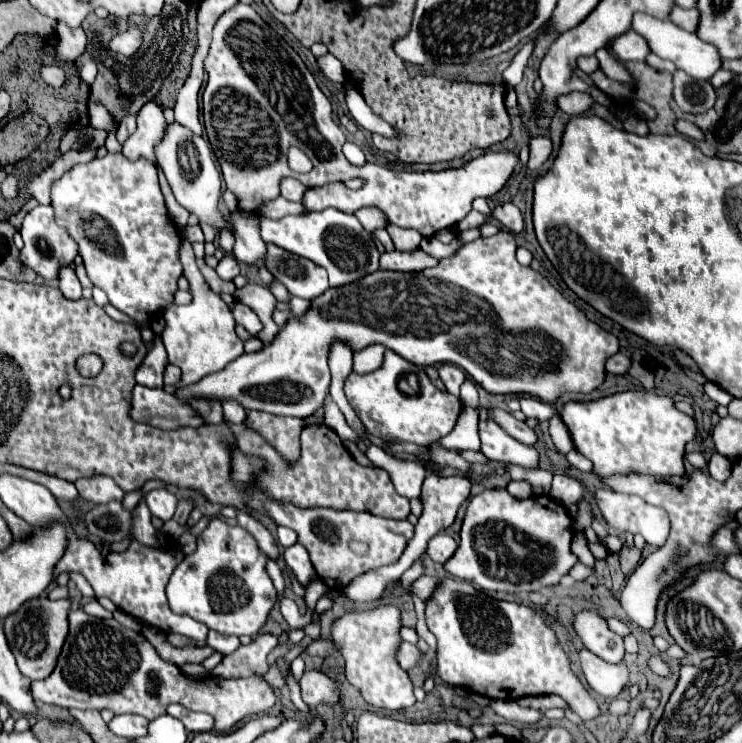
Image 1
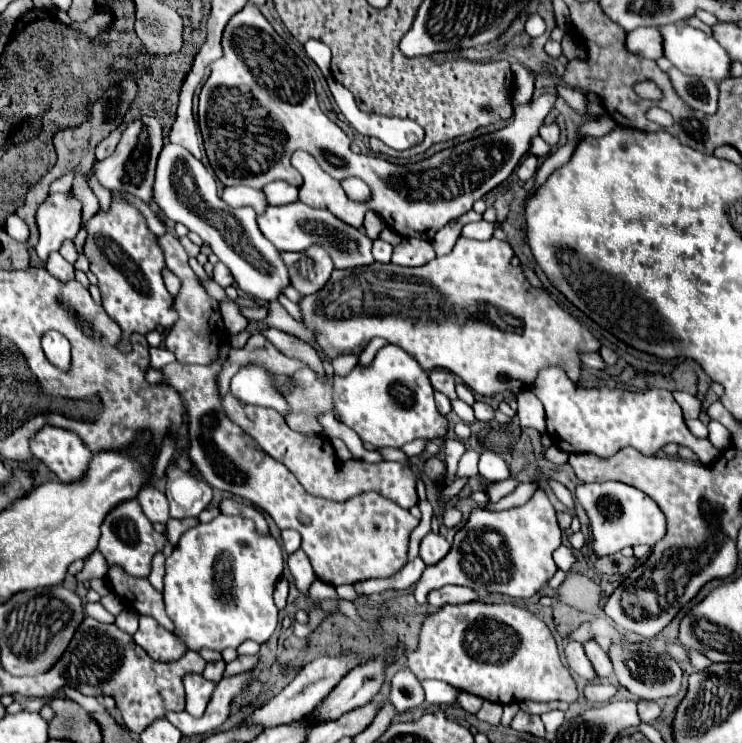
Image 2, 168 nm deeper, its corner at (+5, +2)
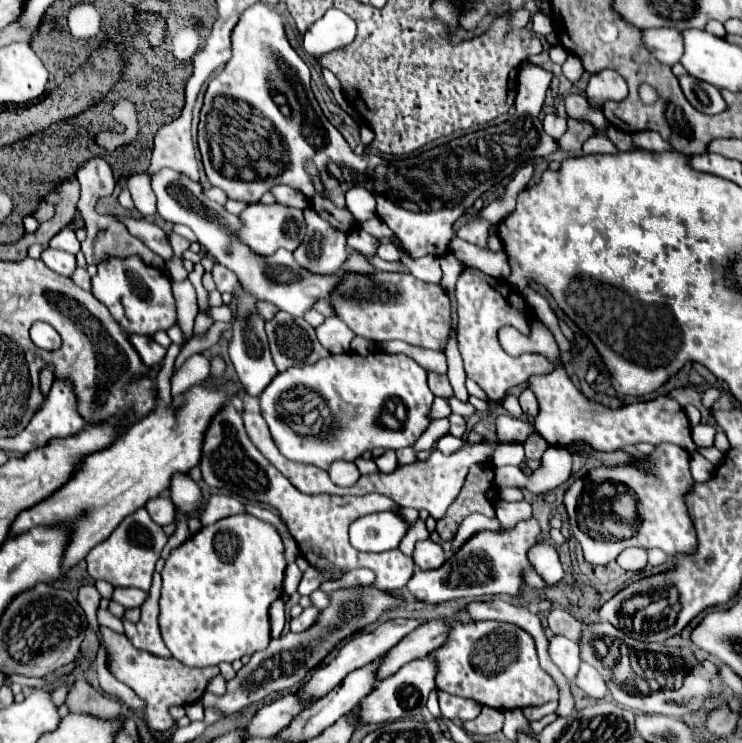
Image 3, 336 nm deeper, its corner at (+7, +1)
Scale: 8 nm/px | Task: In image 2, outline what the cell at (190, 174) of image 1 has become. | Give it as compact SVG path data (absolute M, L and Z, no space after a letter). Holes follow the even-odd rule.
M166 144L160 152L156 166L156 180L152 186L154 202L166 218L184 224L190 232L196 232L204 244L228 266L238 288L258 302L276 302L284 288L290 286L288 266L280 258L280 252L264 238L256 224L256 212L250 206L242 208L242 220L236 220L236 212L218 196L216 178L200 160L196 160L186 148Z

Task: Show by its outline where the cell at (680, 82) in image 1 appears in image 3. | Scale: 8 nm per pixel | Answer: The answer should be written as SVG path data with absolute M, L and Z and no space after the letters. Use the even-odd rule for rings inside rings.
M680 75L678 81L680 81L680 87L682 87L686 99L690 101L690 105L694 109L698 109L700 113L716 115L726 109L726 103L714 85L710 85L706 81L698 81L692 75Z

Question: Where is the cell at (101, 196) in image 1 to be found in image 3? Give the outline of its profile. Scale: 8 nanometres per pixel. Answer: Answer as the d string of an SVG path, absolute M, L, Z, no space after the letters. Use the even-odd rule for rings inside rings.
M138 255L106 257L98 263L98 273L92 277L92 293L104 303L110 315L128 335L148 335L170 329L176 323L176 303L170 289L170 279L160 269L146 265Z

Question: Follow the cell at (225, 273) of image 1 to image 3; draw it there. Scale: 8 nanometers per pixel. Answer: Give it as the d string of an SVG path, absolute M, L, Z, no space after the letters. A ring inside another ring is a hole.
M216 263L214 269L212 269L212 275L214 275L216 289L220 293L234 293L234 289L238 285L238 279L236 279L236 275L230 269L226 269L226 267L222 267L222 265Z

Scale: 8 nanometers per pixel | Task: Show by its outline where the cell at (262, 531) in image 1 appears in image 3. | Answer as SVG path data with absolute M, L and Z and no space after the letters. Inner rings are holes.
M212 495L210 501L206 503L204 511L200 513L200 521L202 521L202 525L212 525L218 519L224 519L224 517L230 517L236 513L246 513L246 507L240 501L236 501L234 497L228 497L228 495Z

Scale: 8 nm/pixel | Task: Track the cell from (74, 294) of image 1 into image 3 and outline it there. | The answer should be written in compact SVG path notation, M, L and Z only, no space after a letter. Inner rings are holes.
M46 249L42 253L42 261L52 269L56 271L58 275L64 275L64 277L70 277L76 269L76 257L66 253L66 251L56 251L56 249Z

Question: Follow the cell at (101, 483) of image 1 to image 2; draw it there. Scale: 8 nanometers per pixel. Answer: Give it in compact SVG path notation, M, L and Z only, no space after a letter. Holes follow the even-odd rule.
M44 426L32 438L32 454L42 460L62 482L76 482L84 476L92 452L72 430Z

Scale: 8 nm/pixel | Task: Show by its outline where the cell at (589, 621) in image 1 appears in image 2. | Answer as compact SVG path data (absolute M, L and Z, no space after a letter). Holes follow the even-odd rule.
M594 640L584 642L584 650L586 650L588 660L592 662L592 668L596 670L596 678L608 678L612 674L612 662L608 654Z

